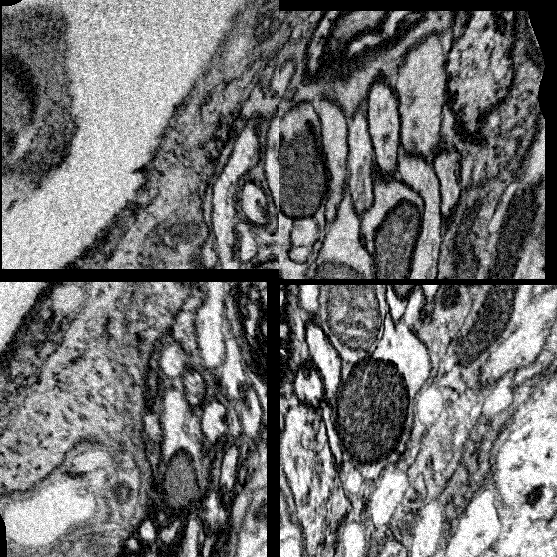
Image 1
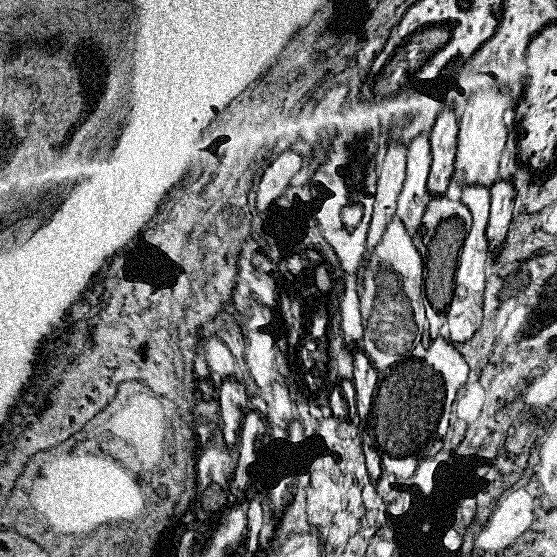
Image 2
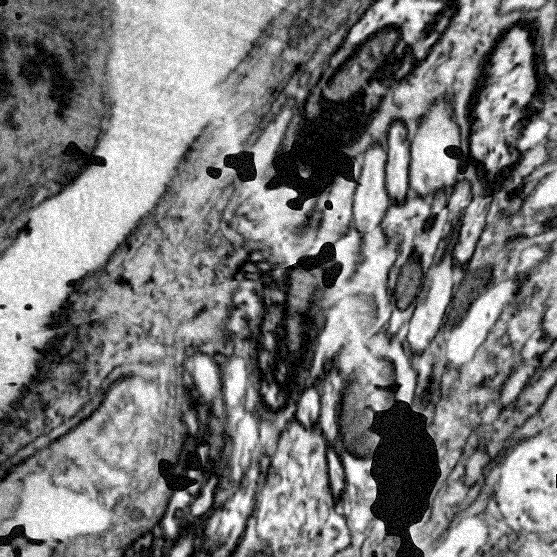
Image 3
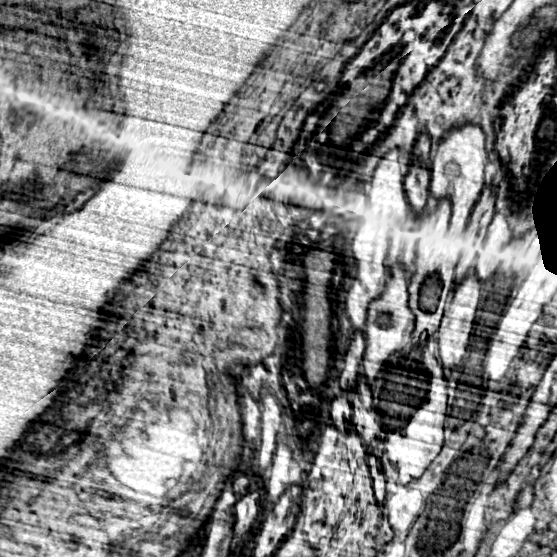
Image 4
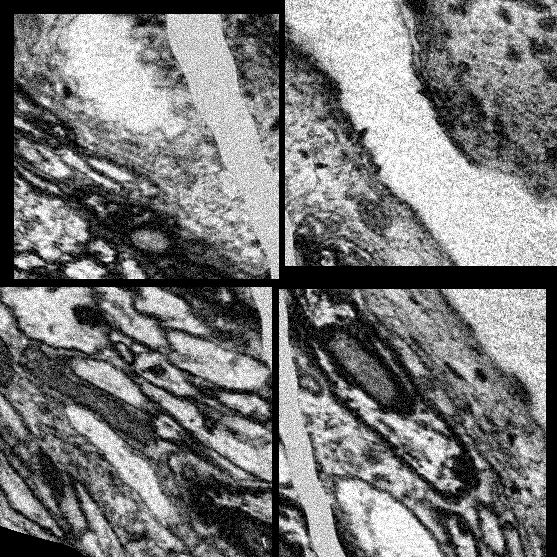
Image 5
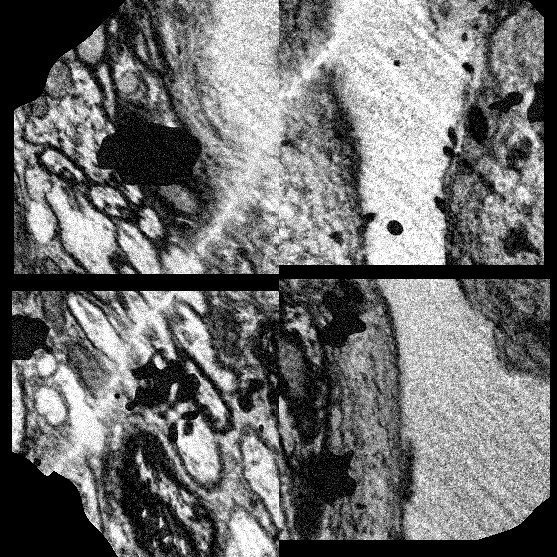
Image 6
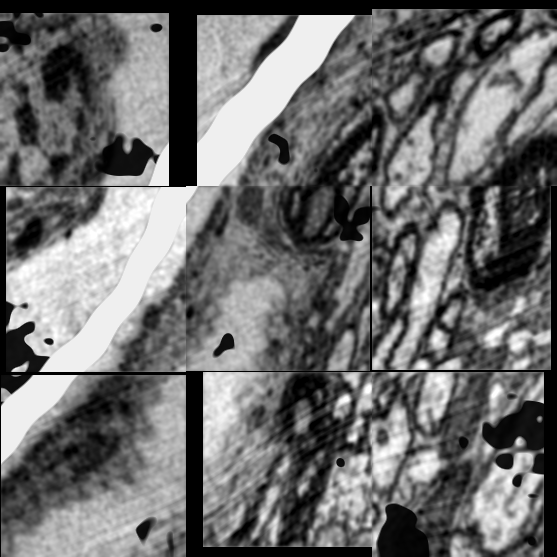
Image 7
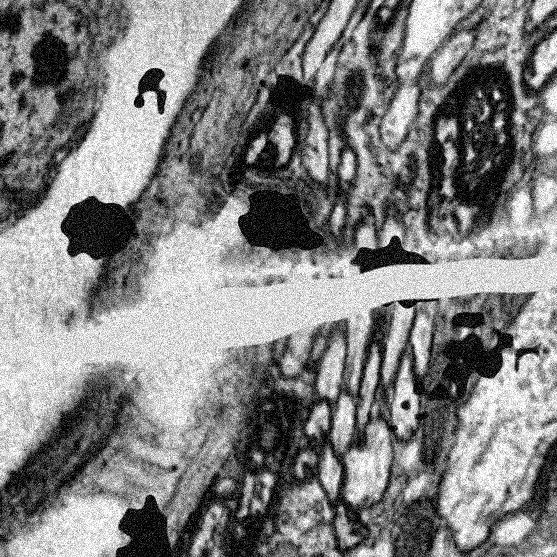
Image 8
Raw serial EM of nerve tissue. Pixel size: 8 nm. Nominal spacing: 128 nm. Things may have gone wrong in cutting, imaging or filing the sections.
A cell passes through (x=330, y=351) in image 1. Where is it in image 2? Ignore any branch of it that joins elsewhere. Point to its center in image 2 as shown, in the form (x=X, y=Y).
(x=365, y=378)

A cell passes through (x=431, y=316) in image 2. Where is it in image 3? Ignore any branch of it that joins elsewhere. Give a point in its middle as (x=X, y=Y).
(x=414, y=234)

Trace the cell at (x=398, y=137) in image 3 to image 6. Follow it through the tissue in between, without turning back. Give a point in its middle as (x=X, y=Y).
(x=207, y=396)

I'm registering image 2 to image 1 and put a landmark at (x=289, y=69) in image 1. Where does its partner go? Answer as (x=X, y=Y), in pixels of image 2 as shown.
(x=358, y=69)

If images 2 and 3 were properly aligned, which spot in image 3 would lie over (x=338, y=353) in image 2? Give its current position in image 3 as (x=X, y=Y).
(x=313, y=347)

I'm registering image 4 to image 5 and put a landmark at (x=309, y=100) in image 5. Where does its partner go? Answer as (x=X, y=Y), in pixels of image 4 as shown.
(x=166, y=292)

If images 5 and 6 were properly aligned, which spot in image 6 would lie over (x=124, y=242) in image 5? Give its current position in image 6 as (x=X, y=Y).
(x=163, y=201)

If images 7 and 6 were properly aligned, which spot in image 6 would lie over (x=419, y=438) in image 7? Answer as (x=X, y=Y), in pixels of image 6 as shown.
(x=65, y=243)

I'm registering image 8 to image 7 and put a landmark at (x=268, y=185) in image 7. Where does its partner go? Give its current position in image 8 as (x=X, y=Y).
(x=193, y=132)

